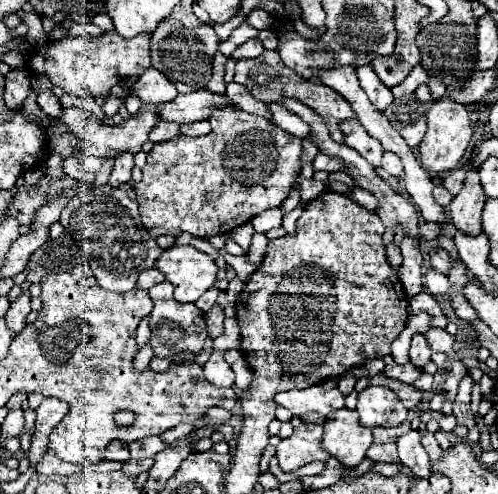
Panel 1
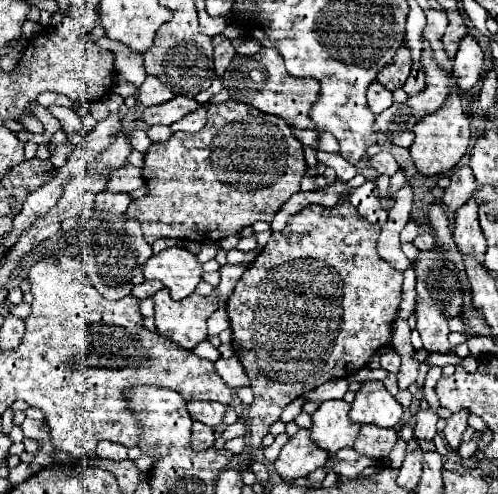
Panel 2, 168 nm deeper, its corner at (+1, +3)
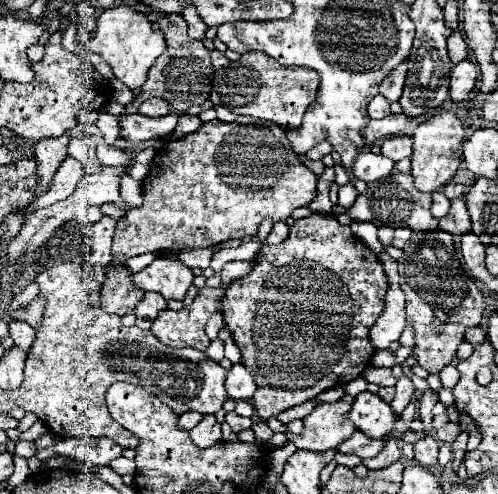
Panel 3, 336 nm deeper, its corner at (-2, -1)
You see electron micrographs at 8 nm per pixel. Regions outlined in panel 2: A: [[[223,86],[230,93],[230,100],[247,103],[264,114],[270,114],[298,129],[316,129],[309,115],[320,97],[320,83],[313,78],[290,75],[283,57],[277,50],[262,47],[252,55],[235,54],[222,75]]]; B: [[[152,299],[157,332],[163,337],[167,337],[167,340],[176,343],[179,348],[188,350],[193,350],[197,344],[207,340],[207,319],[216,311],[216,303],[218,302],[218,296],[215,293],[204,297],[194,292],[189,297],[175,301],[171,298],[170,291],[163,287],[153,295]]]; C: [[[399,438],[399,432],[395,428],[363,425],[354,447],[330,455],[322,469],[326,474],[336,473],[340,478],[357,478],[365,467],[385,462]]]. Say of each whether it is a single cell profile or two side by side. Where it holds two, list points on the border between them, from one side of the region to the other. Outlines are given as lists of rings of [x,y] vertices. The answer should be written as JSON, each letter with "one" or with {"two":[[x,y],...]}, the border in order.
{"A":"one","B":"one","C":{"two":[[352,449],[366,456],[379,462]]}}

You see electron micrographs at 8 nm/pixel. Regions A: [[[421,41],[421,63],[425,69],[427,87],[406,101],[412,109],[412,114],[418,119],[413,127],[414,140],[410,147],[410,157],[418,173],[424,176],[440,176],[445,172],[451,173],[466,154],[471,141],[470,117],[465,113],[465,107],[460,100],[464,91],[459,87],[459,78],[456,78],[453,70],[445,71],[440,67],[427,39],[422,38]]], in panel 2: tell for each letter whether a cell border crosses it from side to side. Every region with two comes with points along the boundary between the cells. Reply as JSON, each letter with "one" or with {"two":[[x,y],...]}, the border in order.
{"A":{"two":[[460,97],[455,93],[451,94],[437,110],[430,114],[425,114],[418,119]]}}

